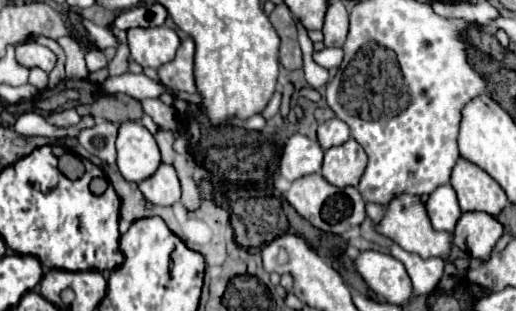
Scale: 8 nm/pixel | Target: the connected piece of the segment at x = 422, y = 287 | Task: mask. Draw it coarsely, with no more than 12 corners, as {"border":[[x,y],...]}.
{"border":[[390,245],[390,255],[404,263],[414,295],[436,287],[442,259],[422,259]]}

